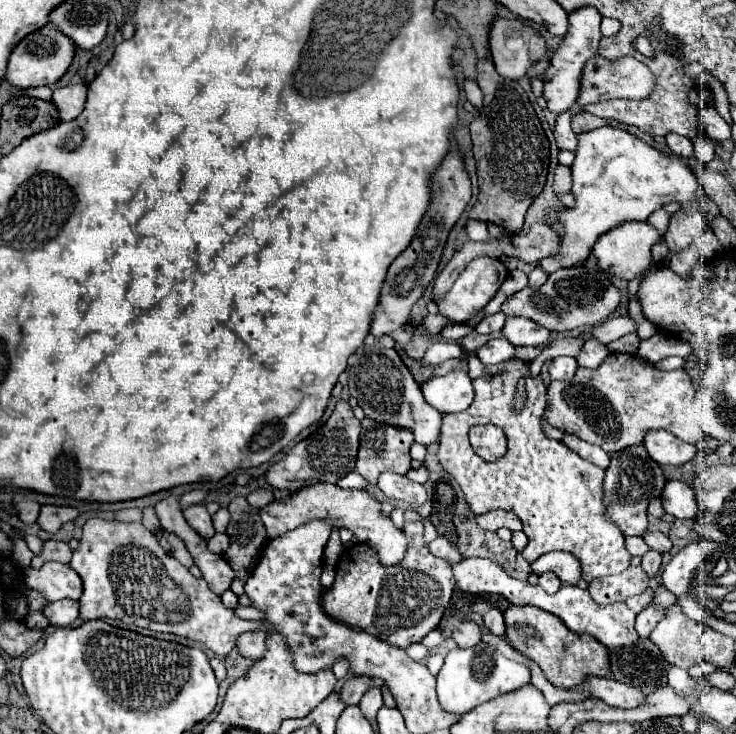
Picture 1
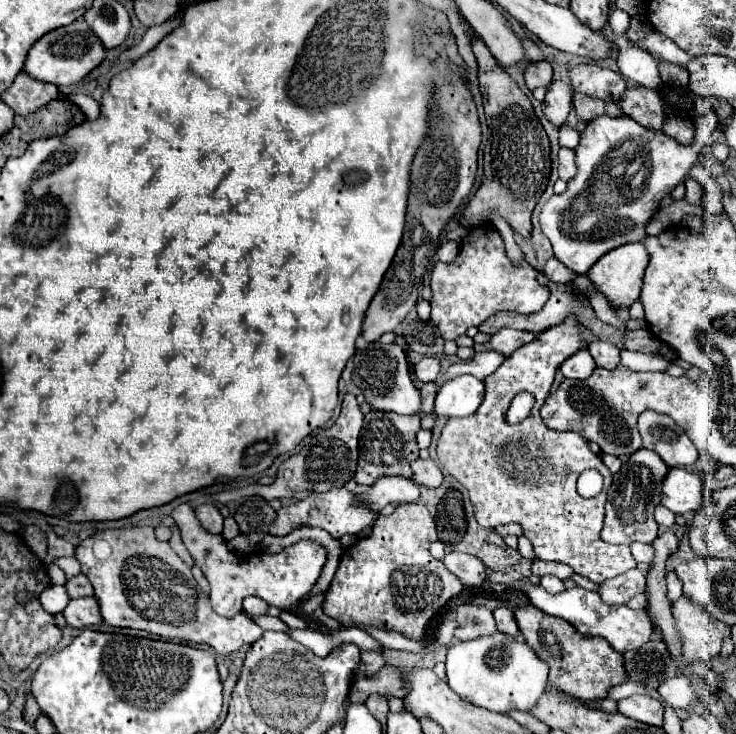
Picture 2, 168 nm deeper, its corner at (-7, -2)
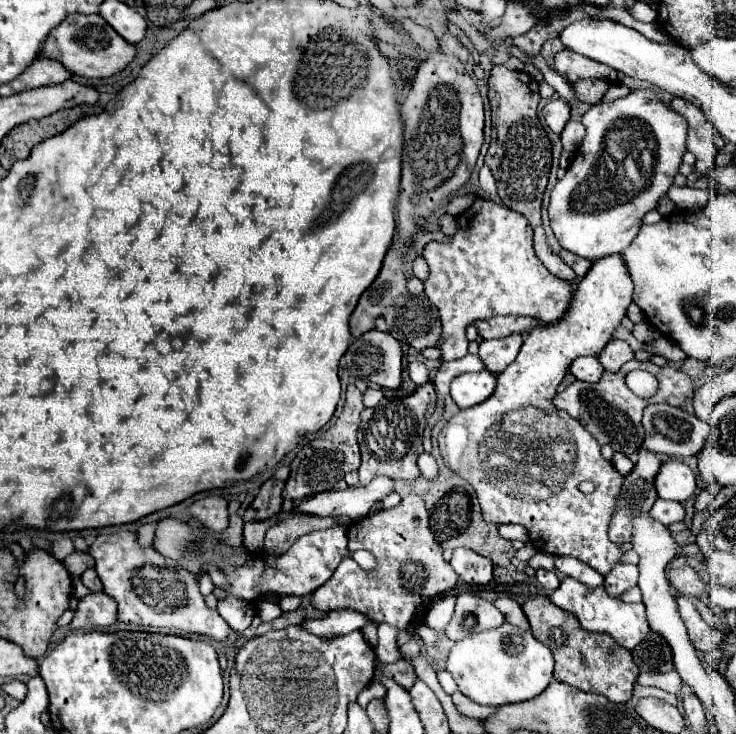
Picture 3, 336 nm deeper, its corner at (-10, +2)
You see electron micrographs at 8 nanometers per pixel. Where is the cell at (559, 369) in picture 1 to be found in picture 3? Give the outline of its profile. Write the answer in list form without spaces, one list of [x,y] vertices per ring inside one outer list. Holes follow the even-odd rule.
[[[578,357],[572,365],[570,365],[570,373],[580,379],[580,381],[588,381],[588,383],[596,383],[602,375],[604,367],[600,365],[598,357]]]

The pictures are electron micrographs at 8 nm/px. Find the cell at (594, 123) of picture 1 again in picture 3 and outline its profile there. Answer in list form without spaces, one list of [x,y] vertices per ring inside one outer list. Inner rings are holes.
[[[578,81],[572,85],[572,89],[582,103],[596,105],[602,101],[604,93],[608,91],[608,83],[606,81]]]

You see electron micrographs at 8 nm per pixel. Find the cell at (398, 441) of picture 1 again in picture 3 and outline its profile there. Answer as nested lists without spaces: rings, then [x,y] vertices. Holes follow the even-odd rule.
[[[432,383],[420,385],[412,395],[400,399],[382,399],[376,407],[362,411],[362,423],[358,429],[358,443],[362,451],[360,485],[368,485],[376,475],[386,475],[392,479],[416,479],[420,475],[416,459],[424,451],[422,433],[426,427],[426,413],[436,401]]]

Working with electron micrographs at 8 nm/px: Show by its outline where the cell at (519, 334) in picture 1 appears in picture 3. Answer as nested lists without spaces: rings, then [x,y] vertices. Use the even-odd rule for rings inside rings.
[[[512,333],[504,339],[488,339],[488,341],[480,343],[478,355],[484,361],[484,365],[488,365],[488,371],[498,375],[516,359],[516,355],[522,347],[522,341],[524,339],[520,333]]]

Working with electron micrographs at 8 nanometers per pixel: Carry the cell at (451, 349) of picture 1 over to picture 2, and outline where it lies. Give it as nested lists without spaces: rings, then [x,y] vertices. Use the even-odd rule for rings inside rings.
[[[423,357],[417,365],[415,365],[415,375],[421,383],[429,383],[435,381],[439,375],[439,359],[435,357]]]

